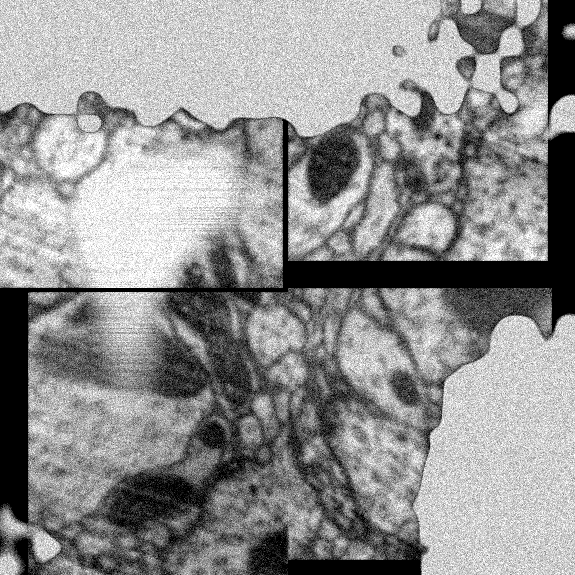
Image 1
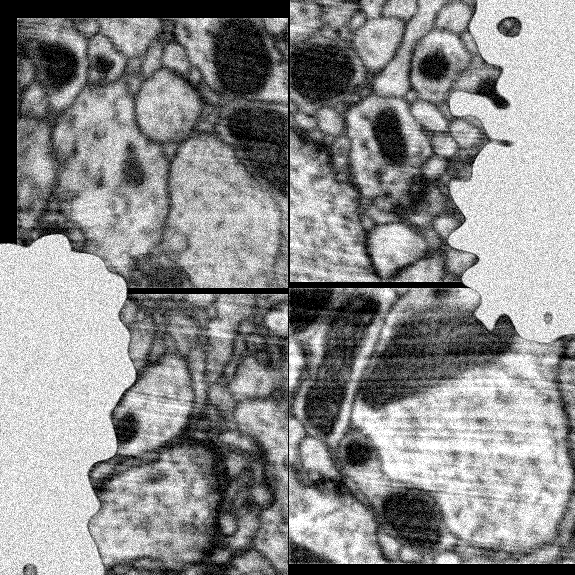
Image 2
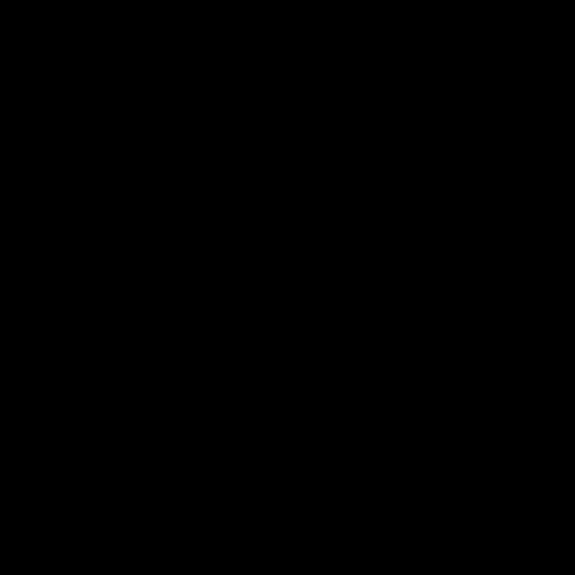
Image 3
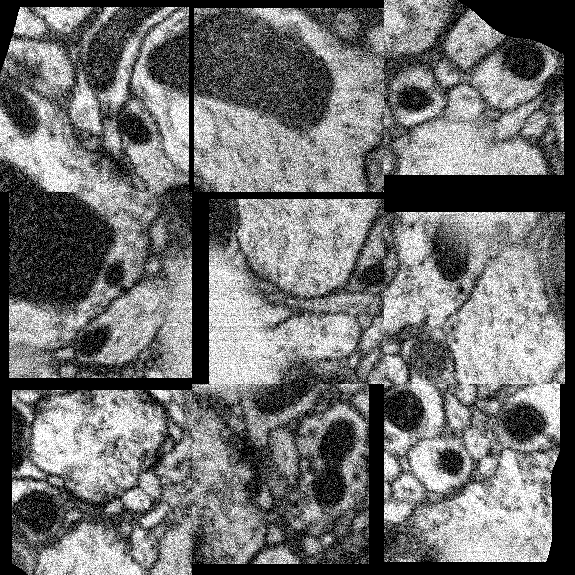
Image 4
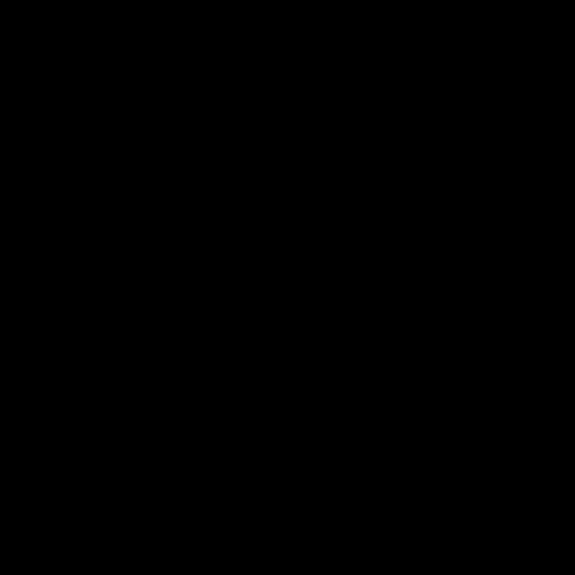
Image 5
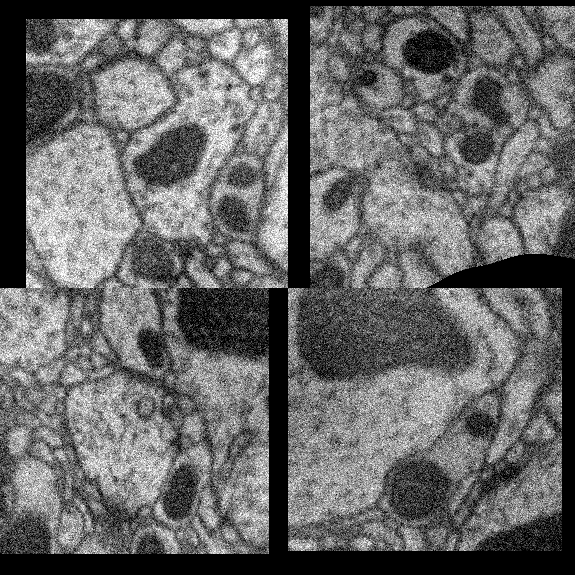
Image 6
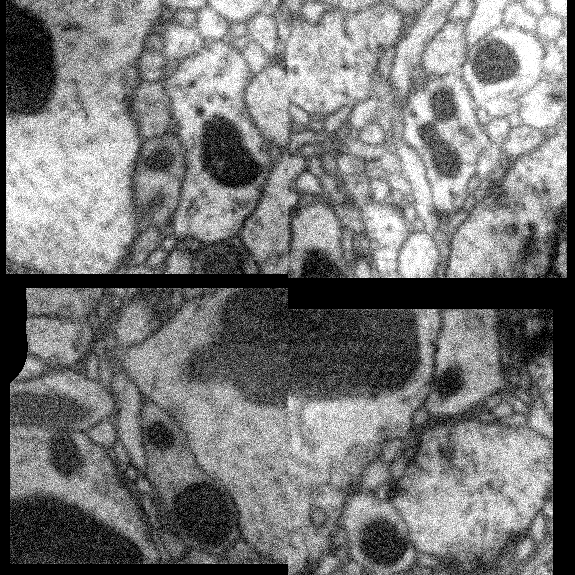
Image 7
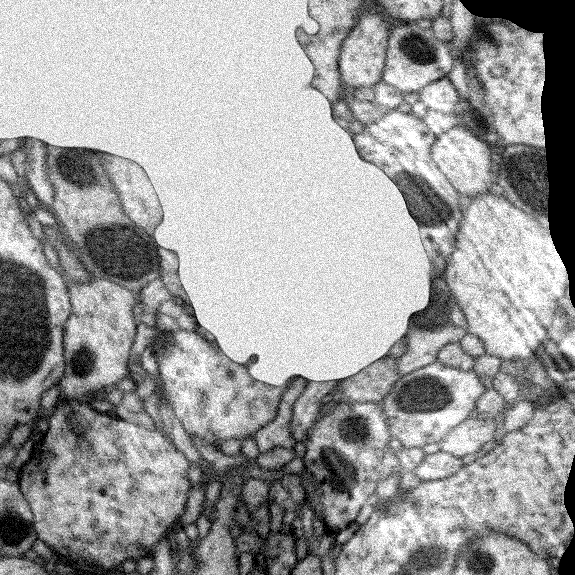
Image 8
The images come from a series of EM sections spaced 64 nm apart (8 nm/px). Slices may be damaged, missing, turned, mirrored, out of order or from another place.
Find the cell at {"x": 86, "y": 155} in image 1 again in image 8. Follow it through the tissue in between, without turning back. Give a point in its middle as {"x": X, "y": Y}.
{"x": 462, "y": 157}

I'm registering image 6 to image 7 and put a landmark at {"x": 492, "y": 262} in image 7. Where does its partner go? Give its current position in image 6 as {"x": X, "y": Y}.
{"x": 420, "y": 235}

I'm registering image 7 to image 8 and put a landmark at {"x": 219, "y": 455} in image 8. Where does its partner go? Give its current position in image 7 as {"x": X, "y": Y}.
{"x": 320, "y": 130}

